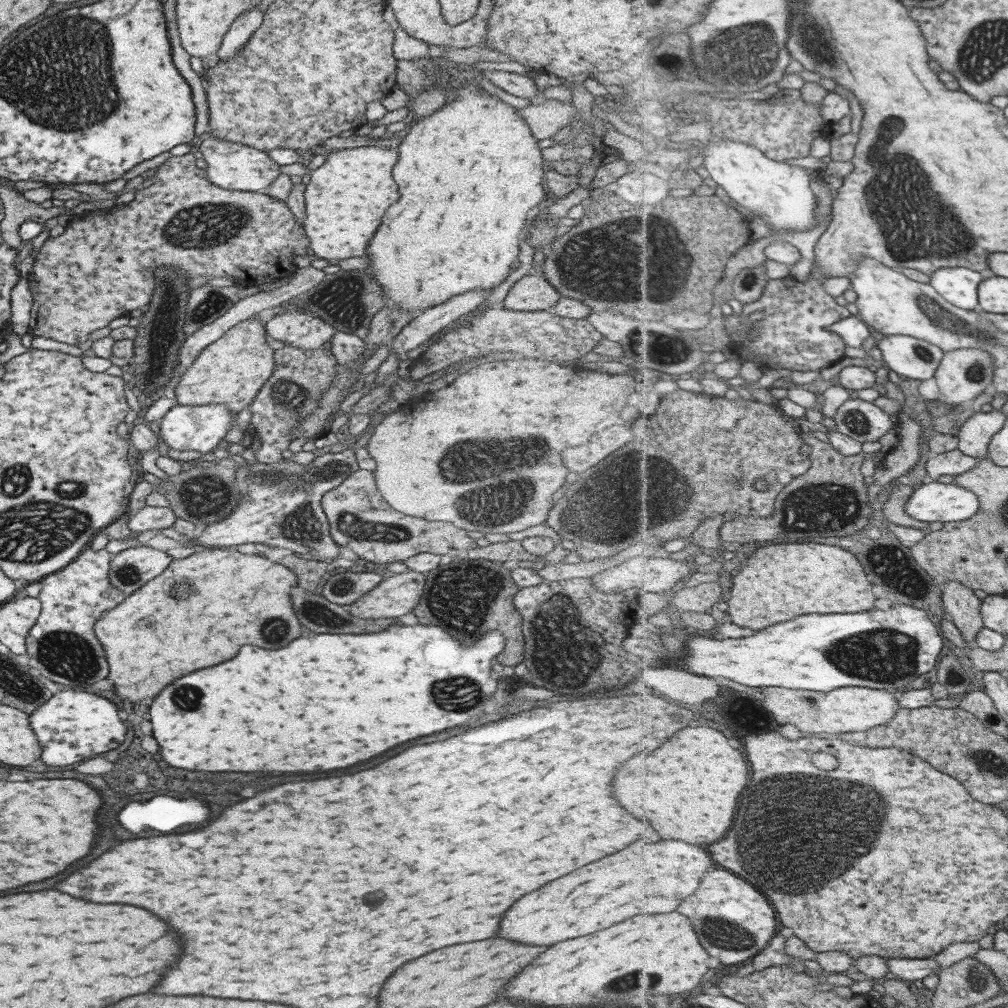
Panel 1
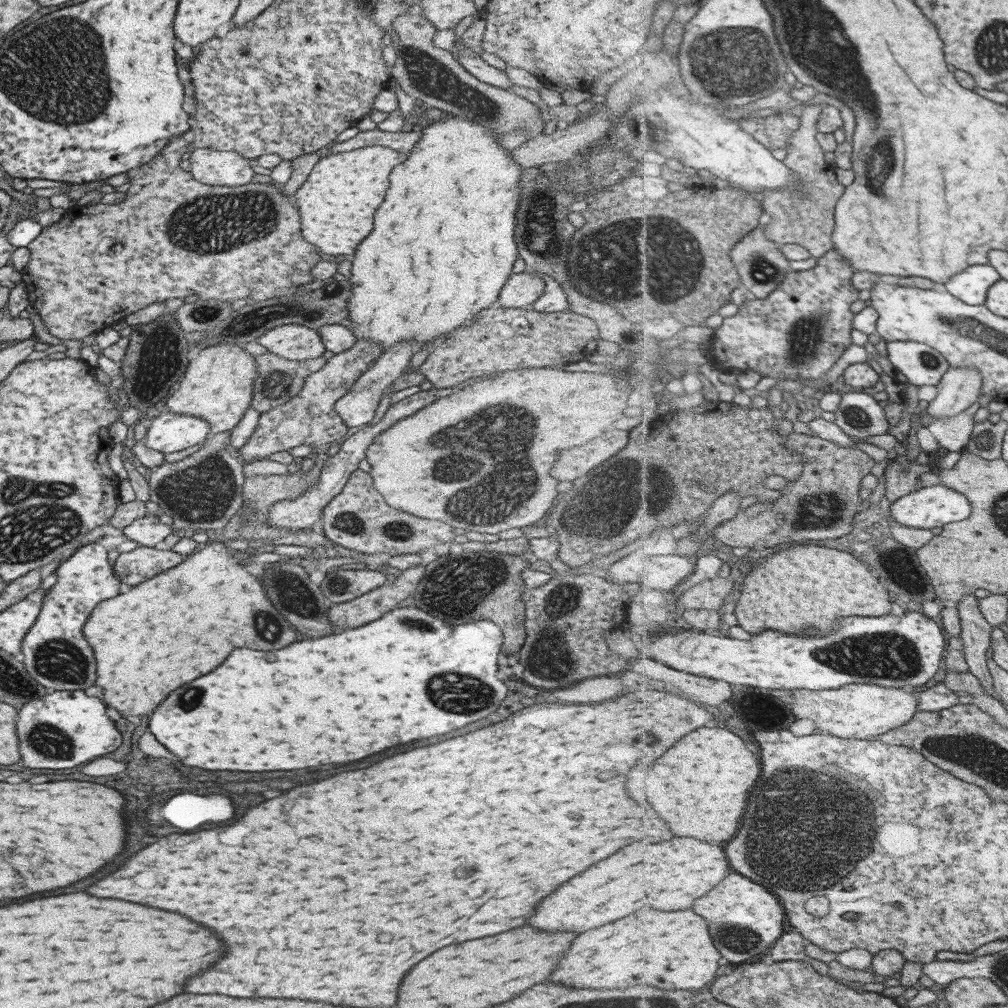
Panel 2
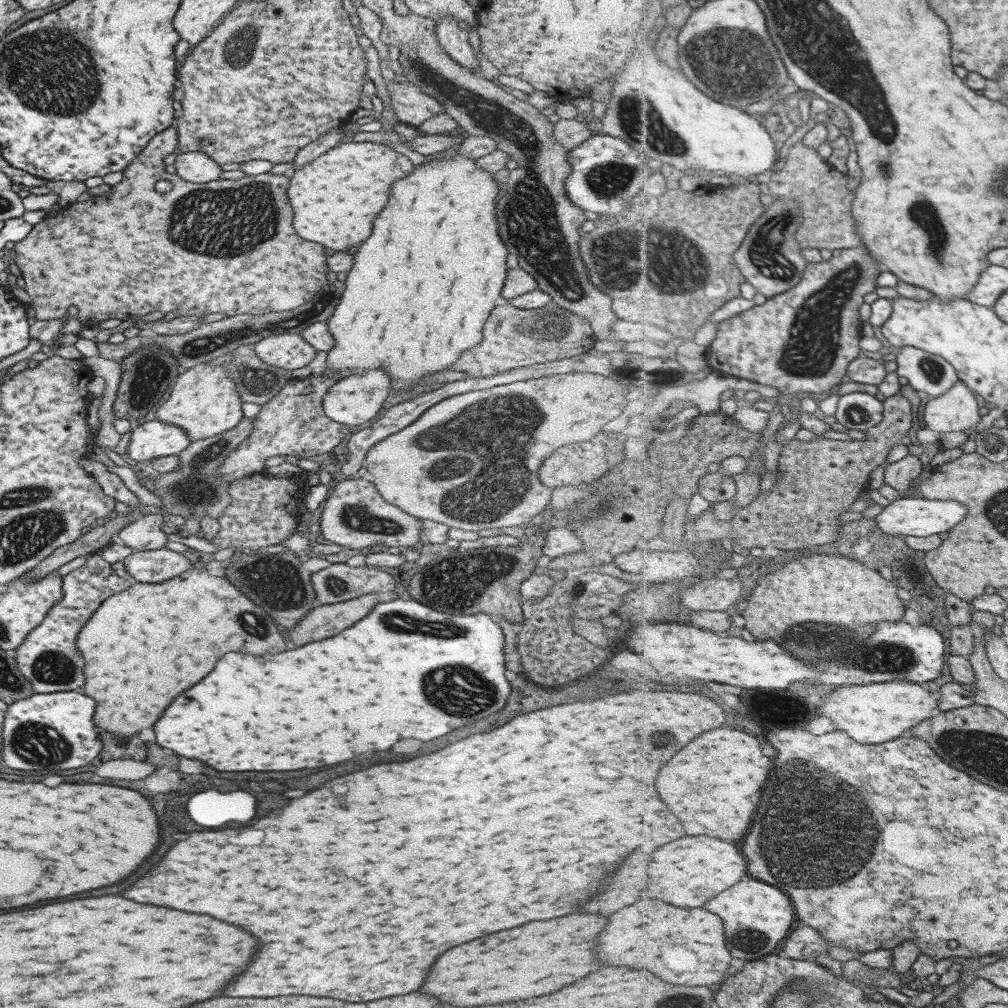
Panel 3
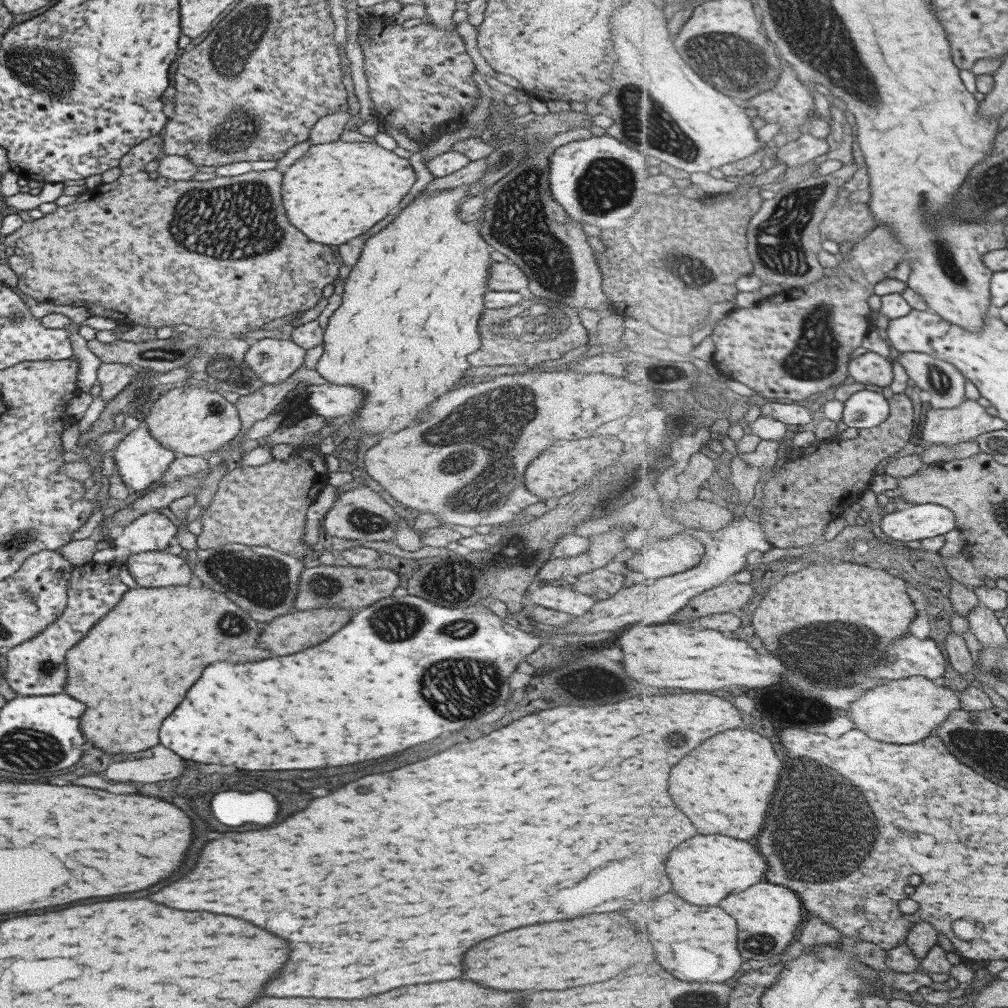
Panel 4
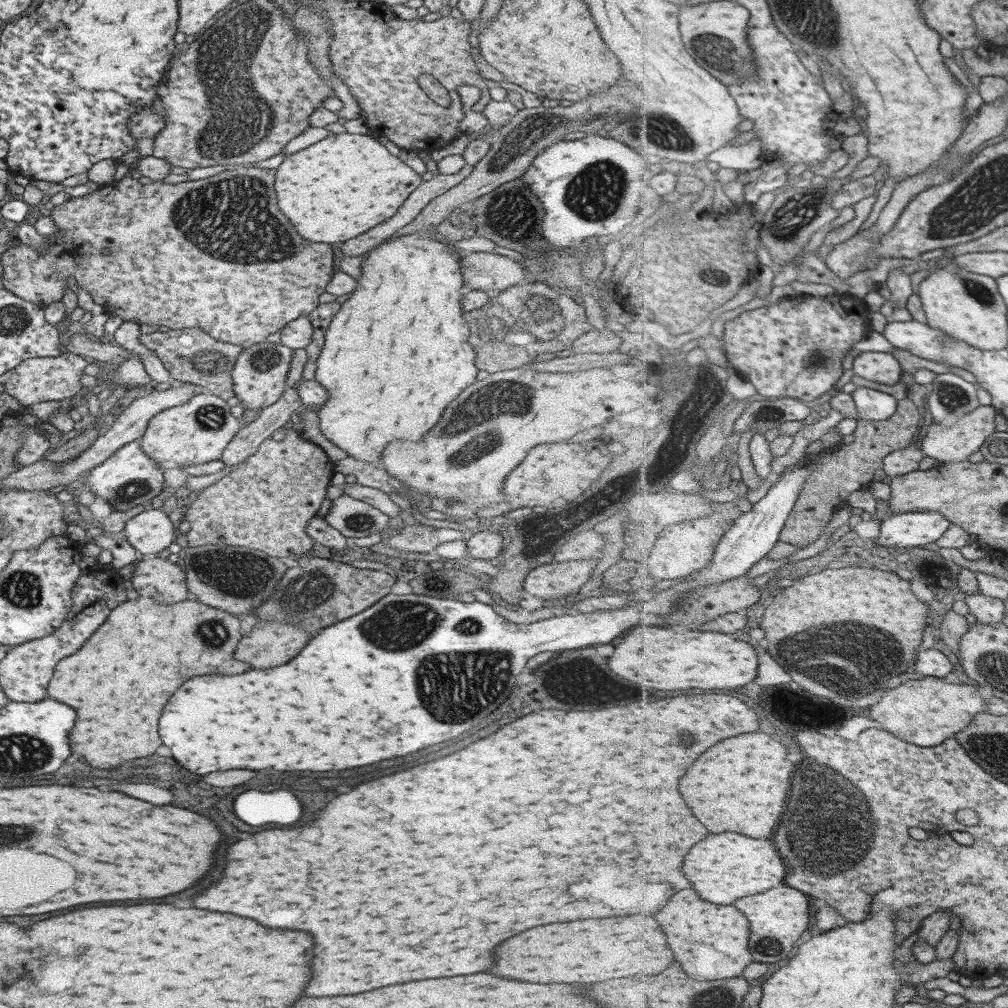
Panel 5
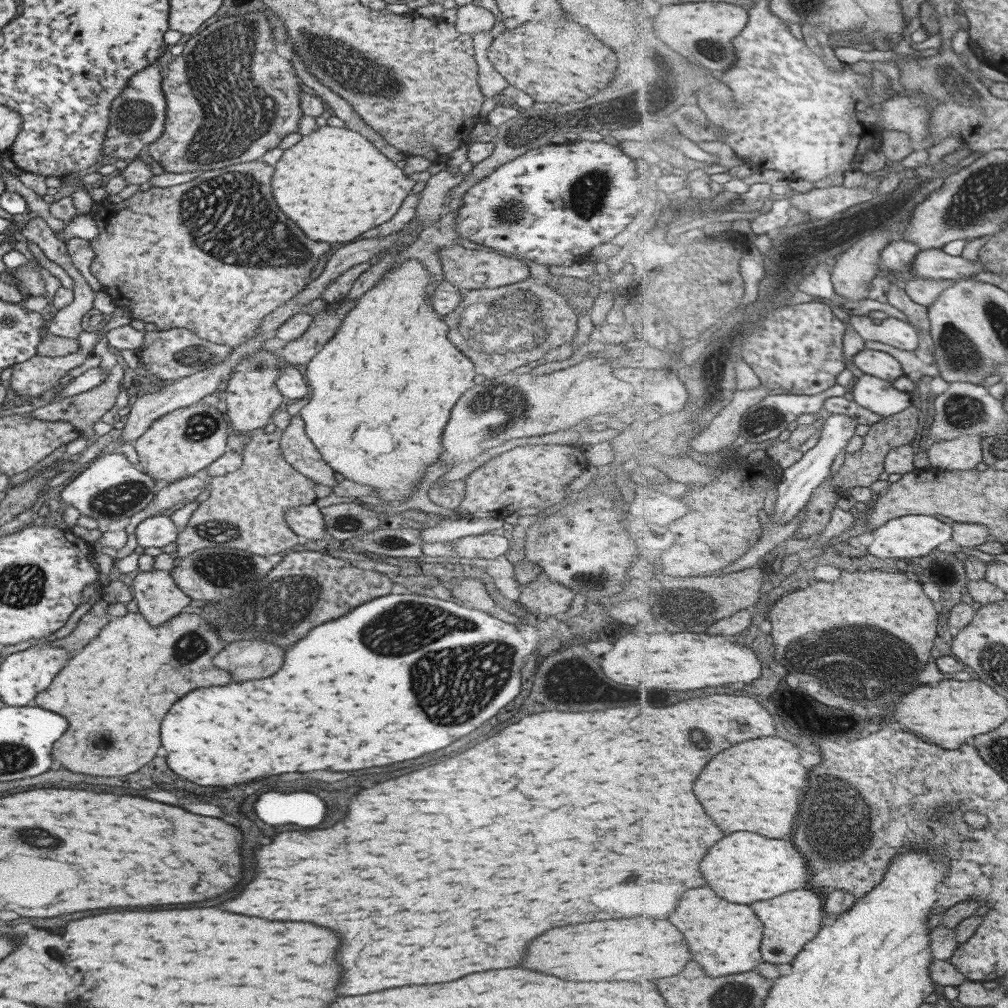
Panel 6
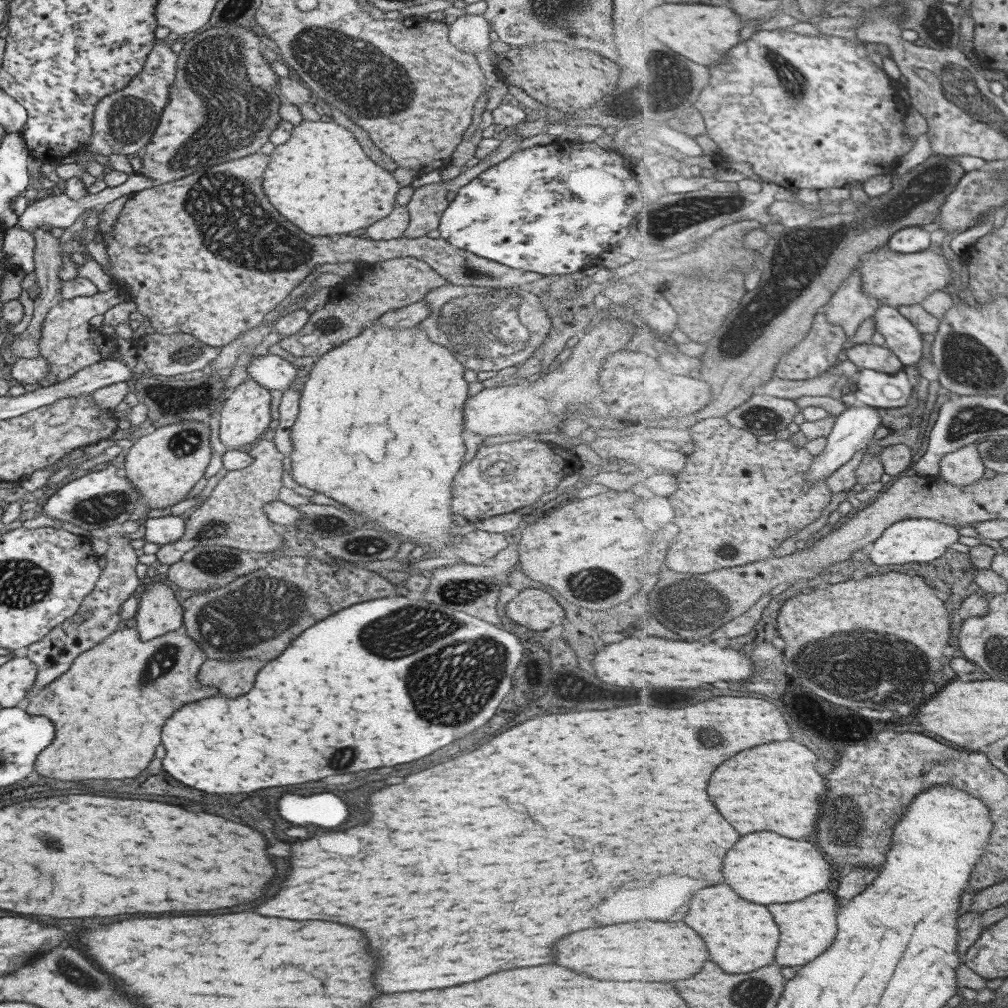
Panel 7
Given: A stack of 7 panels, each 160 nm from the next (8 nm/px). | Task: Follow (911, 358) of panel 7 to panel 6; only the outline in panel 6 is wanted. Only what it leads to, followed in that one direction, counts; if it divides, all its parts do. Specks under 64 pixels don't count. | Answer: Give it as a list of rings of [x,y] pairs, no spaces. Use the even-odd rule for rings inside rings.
[[[853,315],[850,322],[865,342],[882,342],[909,351],[914,351],[919,346],[919,334],[915,326],[899,318],[887,317],[880,324],[873,324],[868,315]]]

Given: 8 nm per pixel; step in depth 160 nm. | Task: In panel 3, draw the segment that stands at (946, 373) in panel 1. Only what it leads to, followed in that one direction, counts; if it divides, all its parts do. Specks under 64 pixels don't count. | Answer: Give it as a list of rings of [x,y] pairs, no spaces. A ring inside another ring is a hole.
[[[959,381],[943,397],[930,400],[924,409],[926,428],[937,433],[970,433],[981,422],[981,406],[975,392]]]

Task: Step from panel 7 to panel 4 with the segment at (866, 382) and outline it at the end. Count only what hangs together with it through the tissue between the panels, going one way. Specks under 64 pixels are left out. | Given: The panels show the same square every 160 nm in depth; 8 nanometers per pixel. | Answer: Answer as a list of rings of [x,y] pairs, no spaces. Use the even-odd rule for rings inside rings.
[[[861,390],[855,392],[845,402],[843,422],[850,428],[858,430],[874,428],[883,424],[889,417],[891,406],[885,393]]]

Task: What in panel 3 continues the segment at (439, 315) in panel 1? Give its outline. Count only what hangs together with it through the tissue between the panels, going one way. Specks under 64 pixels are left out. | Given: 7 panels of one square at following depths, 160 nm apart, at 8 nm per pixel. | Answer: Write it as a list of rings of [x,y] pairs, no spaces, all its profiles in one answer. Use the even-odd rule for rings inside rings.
[[[367,370],[335,382],[323,396],[320,408],[325,416],[339,425],[358,426],[372,419],[379,408],[386,406],[391,387],[391,381],[385,371]]]

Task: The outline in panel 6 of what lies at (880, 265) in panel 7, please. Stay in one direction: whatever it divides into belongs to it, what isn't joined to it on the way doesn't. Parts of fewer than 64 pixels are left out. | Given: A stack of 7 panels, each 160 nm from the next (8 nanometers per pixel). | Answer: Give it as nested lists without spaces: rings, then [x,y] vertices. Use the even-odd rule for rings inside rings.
[[[942,249],[920,250],[910,268],[913,278],[933,280],[956,280],[973,277],[983,271],[982,260],[969,261],[959,256],[951,256]]]

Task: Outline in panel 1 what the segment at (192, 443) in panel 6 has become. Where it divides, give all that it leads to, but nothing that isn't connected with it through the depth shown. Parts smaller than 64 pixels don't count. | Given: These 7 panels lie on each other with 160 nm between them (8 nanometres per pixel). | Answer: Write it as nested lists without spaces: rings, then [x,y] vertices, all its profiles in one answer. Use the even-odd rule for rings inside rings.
[[[259,315],[242,320],[239,324],[225,331],[223,336],[220,336],[215,342],[210,342],[197,354],[191,365],[183,372],[183,375],[176,379],[171,386],[172,397],[176,400],[177,405],[224,404],[231,417],[235,418],[242,408],[250,404],[261,386],[267,381],[267,378],[271,377],[273,368],[275,368],[275,352],[265,344],[268,339],[261,323],[259,323],[260,320]]]

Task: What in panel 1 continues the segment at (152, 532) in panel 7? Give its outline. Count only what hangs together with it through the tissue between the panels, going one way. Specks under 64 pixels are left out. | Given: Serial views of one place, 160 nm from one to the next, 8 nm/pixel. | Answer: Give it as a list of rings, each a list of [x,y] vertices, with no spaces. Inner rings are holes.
[[[143,506],[132,511],[126,520],[130,532],[147,532],[147,530],[163,530],[169,528],[175,522],[176,516],[167,507]]]

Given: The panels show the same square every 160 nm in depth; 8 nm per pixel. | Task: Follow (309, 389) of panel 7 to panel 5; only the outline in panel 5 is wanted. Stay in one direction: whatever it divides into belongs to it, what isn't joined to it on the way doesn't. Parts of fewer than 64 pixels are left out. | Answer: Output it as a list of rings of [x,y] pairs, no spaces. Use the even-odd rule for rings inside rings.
[[[434,226],[422,228],[422,230],[411,234],[391,235],[390,240],[385,240],[385,242],[381,242],[369,250],[367,257],[362,261],[361,275],[357,279],[351,295],[340,304],[339,310],[330,320],[323,335],[323,344],[314,363],[314,381],[327,391],[327,399],[316,411],[317,420],[319,420],[319,432],[333,446],[337,446],[339,450],[355,460],[363,460],[363,462],[368,463],[377,462],[380,454],[384,451],[385,444],[389,444],[393,440],[412,440],[413,442],[421,440],[421,436],[429,431],[429,428],[433,428],[441,419],[443,408],[450,404],[467,386],[470,386],[477,376],[478,369],[474,366],[475,354],[467,341],[468,326],[462,318],[464,311],[460,307],[460,298],[463,293],[467,292],[467,289],[463,286],[463,277],[458,267],[459,249],[452,247],[450,242],[443,244],[435,242],[431,238],[441,238],[441,236],[435,236]]]

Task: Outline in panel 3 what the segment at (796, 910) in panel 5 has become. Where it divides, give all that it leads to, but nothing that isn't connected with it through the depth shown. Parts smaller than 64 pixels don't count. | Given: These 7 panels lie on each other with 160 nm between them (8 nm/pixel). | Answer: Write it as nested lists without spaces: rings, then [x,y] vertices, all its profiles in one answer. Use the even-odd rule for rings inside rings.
[[[747,878],[735,884],[731,890],[725,890],[723,894],[707,902],[705,908],[715,910],[715,914],[719,914],[729,924],[729,928],[735,926],[737,930],[743,930],[731,938],[731,954],[743,960],[759,960],[775,952],[779,944],[787,938],[795,922],[795,908],[791,898],[785,894],[785,891],[771,886],[764,880],[761,882],[761,879]]]

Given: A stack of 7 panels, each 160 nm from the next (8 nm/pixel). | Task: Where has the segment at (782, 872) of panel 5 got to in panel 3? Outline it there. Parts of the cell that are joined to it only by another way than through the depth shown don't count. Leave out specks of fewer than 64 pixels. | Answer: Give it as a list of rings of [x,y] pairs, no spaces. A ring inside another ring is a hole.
[[[687,836],[671,842],[657,850],[651,862],[651,898],[659,898],[683,908],[705,906],[711,898],[719,896],[727,888],[741,882],[747,874],[747,858],[739,846],[707,838],[707,836]]]

